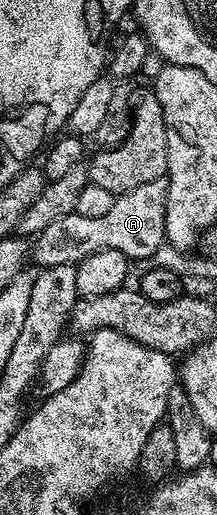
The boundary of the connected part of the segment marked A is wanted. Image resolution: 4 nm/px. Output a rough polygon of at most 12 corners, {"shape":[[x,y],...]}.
{"shape":[[167,179],[70,214],[33,238],[36,267],[116,250],[151,258],[165,242]]}

